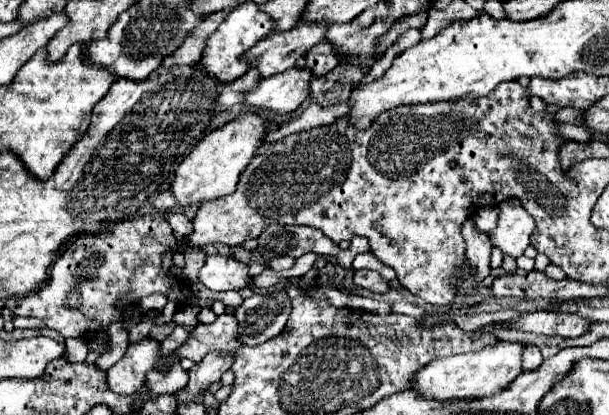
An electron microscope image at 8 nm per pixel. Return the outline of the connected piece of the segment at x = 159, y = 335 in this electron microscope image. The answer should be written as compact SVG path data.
M173 320L166 326L163 326L163 327L155 326L151 329L150 333L148 334L148 338L160 342L164 340L166 337L168 337L168 335L172 333L175 327L176 327L176 324L174 323Z

